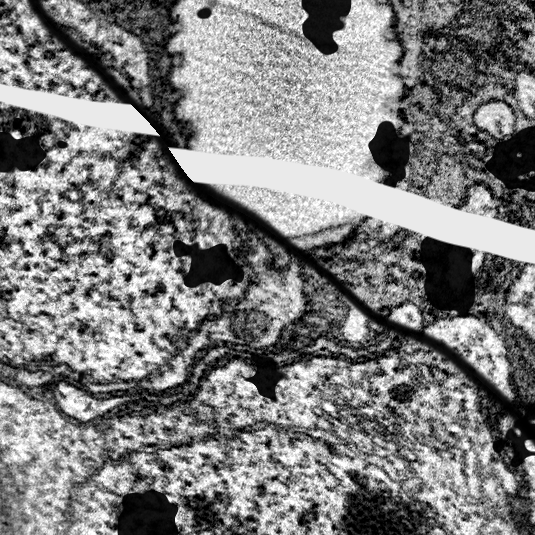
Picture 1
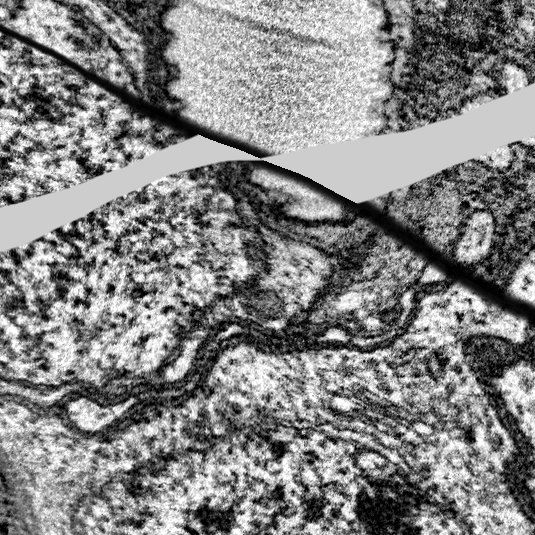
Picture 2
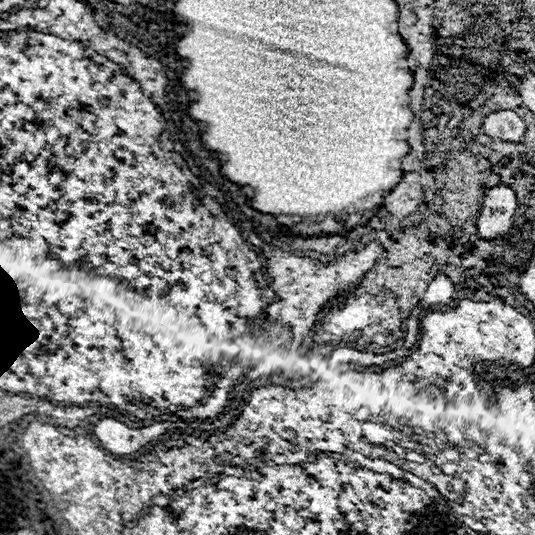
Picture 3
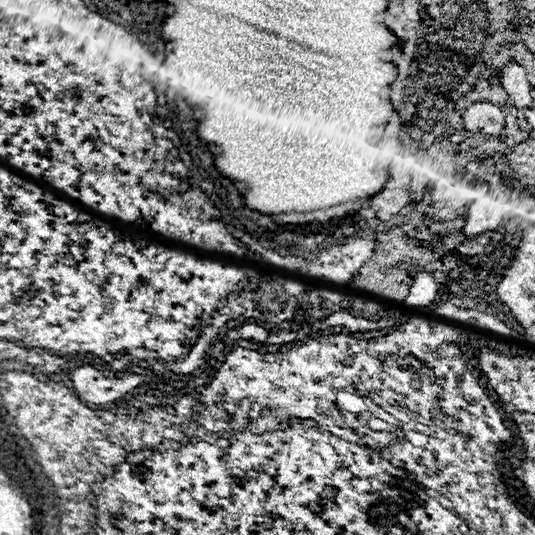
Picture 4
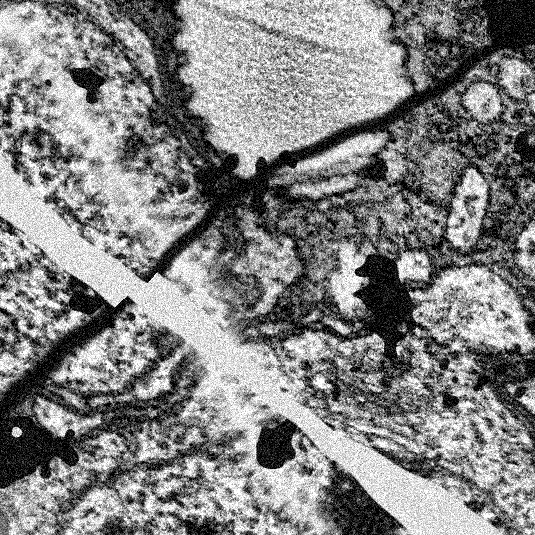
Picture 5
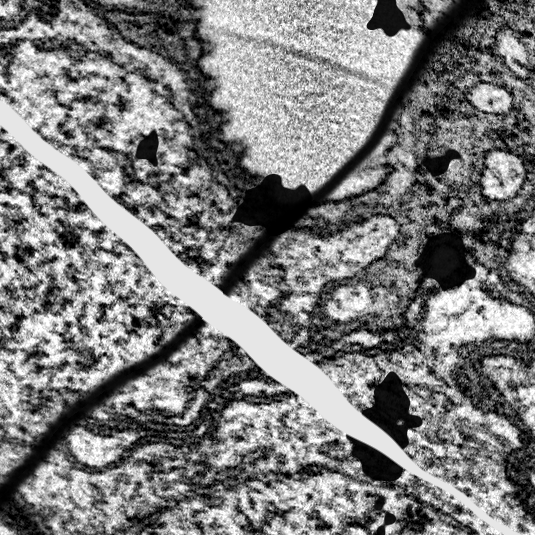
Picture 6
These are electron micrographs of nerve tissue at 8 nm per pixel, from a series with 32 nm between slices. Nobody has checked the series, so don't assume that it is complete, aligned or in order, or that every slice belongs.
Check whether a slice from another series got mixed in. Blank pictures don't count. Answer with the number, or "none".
none

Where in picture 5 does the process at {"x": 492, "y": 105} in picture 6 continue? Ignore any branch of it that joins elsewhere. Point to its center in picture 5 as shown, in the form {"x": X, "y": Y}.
{"x": 483, "y": 100}

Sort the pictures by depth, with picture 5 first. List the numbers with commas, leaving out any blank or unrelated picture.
5, 1, 2, 3, 4, 6

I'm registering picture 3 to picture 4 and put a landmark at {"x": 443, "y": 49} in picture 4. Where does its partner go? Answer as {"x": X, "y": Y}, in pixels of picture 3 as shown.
{"x": 458, "y": 58}

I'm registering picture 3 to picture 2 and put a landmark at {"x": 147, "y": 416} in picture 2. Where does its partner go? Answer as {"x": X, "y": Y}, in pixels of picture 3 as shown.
{"x": 176, "y": 443}

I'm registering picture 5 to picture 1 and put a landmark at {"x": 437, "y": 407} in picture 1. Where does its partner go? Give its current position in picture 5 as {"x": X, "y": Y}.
{"x": 433, "y": 376}

